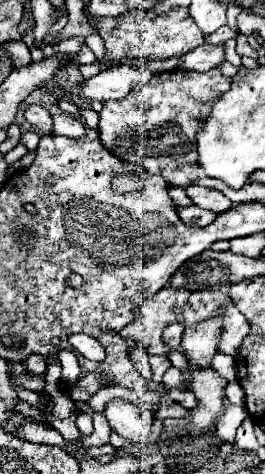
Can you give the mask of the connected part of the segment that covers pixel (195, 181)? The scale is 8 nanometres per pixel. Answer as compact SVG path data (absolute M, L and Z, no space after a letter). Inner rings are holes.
M211 69L207 73L195 73L195 71L167 71L153 75L151 83L143 87L133 87L127 97L119 101L107 101L99 113L99 137L103 147L111 151L115 157L133 163L143 165L149 175L161 175L169 185L173 187L189 187L189 185L203 185L203 171L197 167L197 127L205 121L209 115L211 103L217 95L227 91L231 85L229 77L223 77L219 69Z

